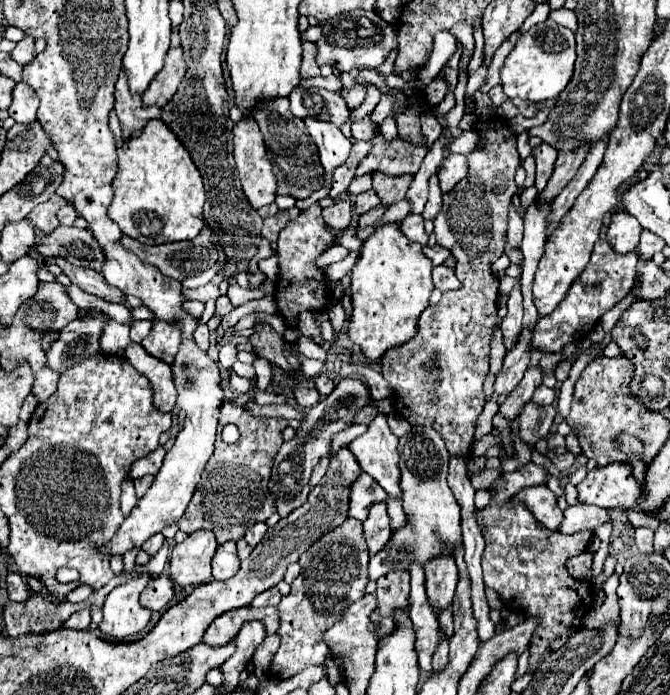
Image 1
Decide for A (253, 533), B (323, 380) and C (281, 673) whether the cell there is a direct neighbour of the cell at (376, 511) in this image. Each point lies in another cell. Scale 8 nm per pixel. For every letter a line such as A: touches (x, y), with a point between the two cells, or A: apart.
A: apart
B: apart
C: touches (365, 541)

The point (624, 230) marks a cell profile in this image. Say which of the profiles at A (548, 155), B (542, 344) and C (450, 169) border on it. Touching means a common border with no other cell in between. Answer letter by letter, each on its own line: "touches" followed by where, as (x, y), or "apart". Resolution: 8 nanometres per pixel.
A: apart
B: touches (612, 245)
C: apart

